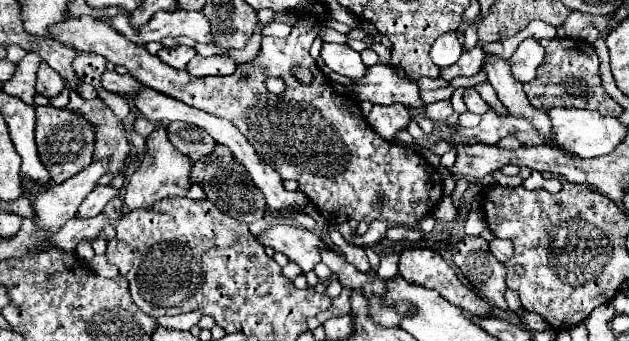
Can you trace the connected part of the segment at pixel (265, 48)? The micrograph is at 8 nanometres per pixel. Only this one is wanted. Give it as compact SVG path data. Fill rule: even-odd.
M91 16L83 18L69 18L61 24L55 24L49 28L51 34L61 42L67 44L79 52L93 52L99 56L105 56L105 60L125 66L129 74L139 80L141 84L155 88L157 92L163 92L171 98L177 98L193 108L199 108L203 112L209 112L213 116L221 116L235 124L239 132L257 148L257 156L261 160L273 164L273 168L283 176L283 180L297 180L299 190L315 204L315 208L323 214L327 224L337 226L347 220L357 220L357 222L367 222L371 224L373 220L383 220L387 226L409 226L417 228L419 222L431 214L431 210L437 206L437 202L443 198L443 178L441 174L415 150L407 146L399 146L395 142L387 142L373 128L367 124L365 116L361 114L357 102L351 96L343 96L335 92L331 80L317 68L315 60L309 54L309 48L313 40L319 34L319 20L313 20L313 16L301 16L299 22L293 26L293 32L287 38L273 38L273 36L263 36L261 40L261 50L259 54L245 64L239 64L235 74L231 76L189 76L187 70L175 70L167 64L163 64L157 56L151 56L143 44L133 44L125 36L117 34L109 24L99 22ZM291 66L307 66L315 82L311 86L303 86L295 82L291 76ZM265 72L269 76L277 76L285 80L285 90L283 94L271 94L265 88Z

